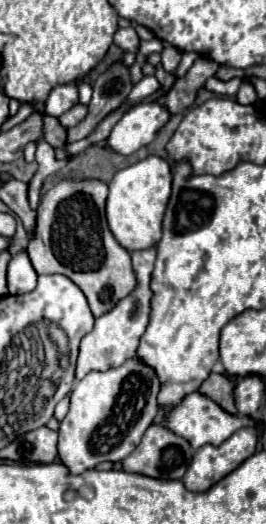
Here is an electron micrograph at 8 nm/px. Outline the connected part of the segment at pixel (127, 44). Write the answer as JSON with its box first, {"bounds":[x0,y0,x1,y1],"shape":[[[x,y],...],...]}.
{"bounds":[114,26,140,53],"shape":[[[132,26],[119,28],[114,34],[114,43],[124,51],[135,53],[138,50],[140,38]]]}

